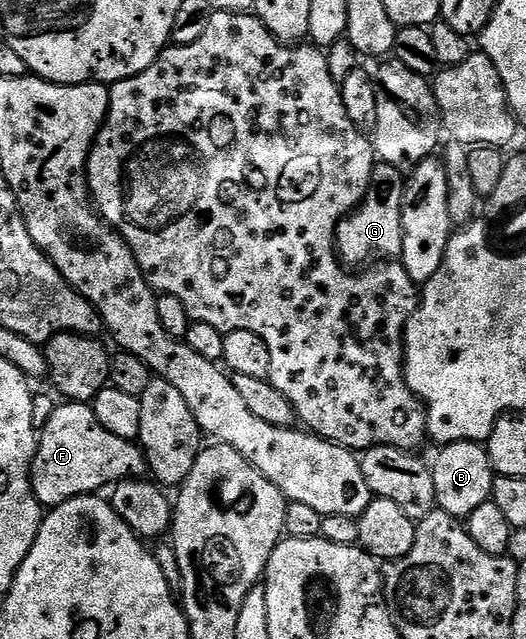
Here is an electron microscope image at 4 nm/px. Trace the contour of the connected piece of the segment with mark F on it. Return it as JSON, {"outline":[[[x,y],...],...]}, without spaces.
{"outline":[[[61,402],[39,429],[37,453],[29,466],[29,485],[42,506],[56,506],[76,496],[100,493],[100,488],[108,489],[118,480],[140,477],[146,468],[138,445],[103,430],[88,403]]]}

